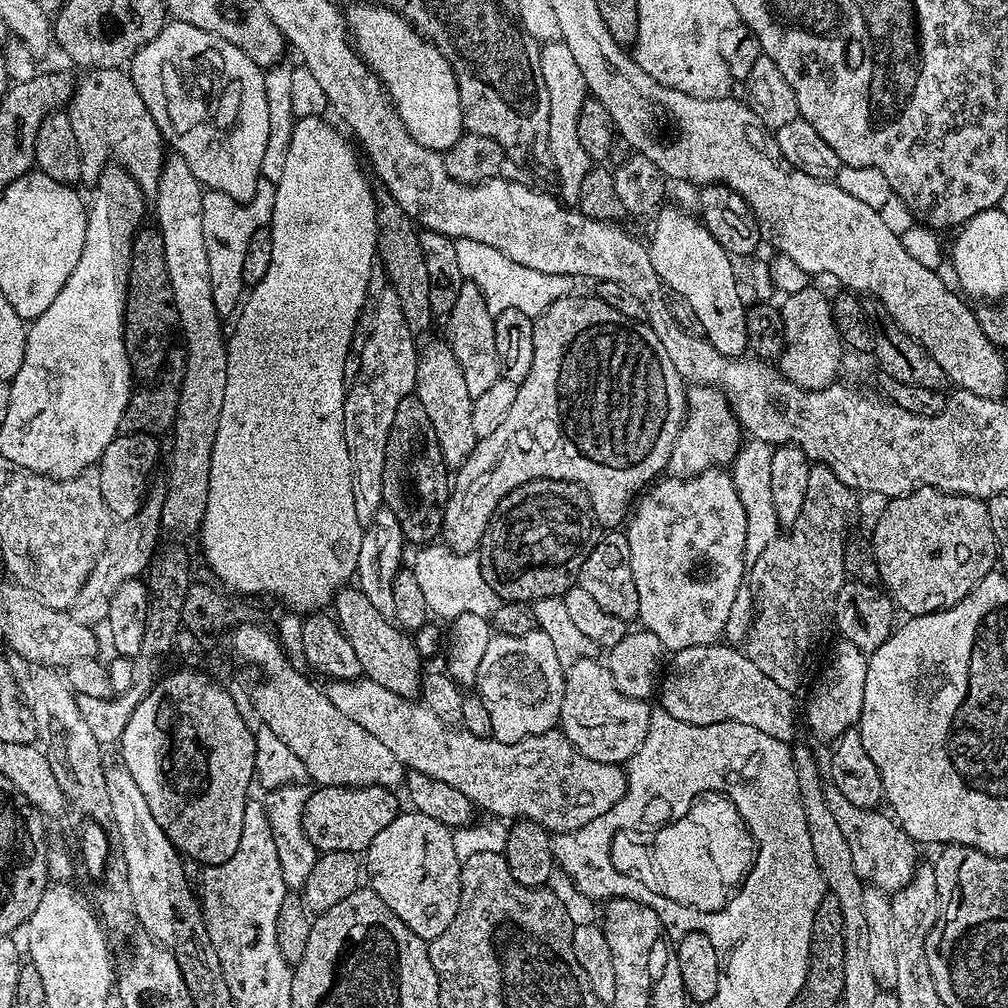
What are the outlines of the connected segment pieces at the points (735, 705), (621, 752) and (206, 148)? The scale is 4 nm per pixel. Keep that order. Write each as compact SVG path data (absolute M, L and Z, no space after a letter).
M724 642L671 653L658 684L659 696L659 707L678 718L678 722L690 722L694 726L742 722L785 742L792 742L796 736L797 697L766 678L766 674L754 666L747 651Z
M589 658L576 660L573 664L567 665L558 728L579 752L586 754L586 758L594 758L594 762L602 762L603 764L623 765L642 746L650 726L652 708L647 699L639 700L627 697L626 694L620 692L607 663L600 661L599 664L598 661L599 659Z
M181 20L165 23L158 38L146 42L130 62L130 75L147 115L162 130L167 143L176 147L175 153L190 165L190 174L205 189L222 191L237 202L249 201L262 179L262 154L266 154L266 137L270 134L264 74L265 69L238 50L238 46Z

